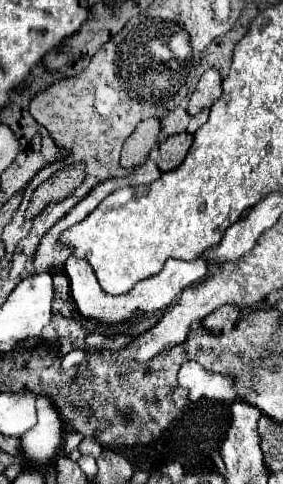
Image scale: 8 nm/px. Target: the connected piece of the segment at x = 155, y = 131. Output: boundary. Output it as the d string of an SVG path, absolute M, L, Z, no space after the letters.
M144 119L138 123L134 133L124 141L120 165L126 169L134 169L136 165L142 165L148 157L148 153L158 145L160 135L160 121L158 119Z

